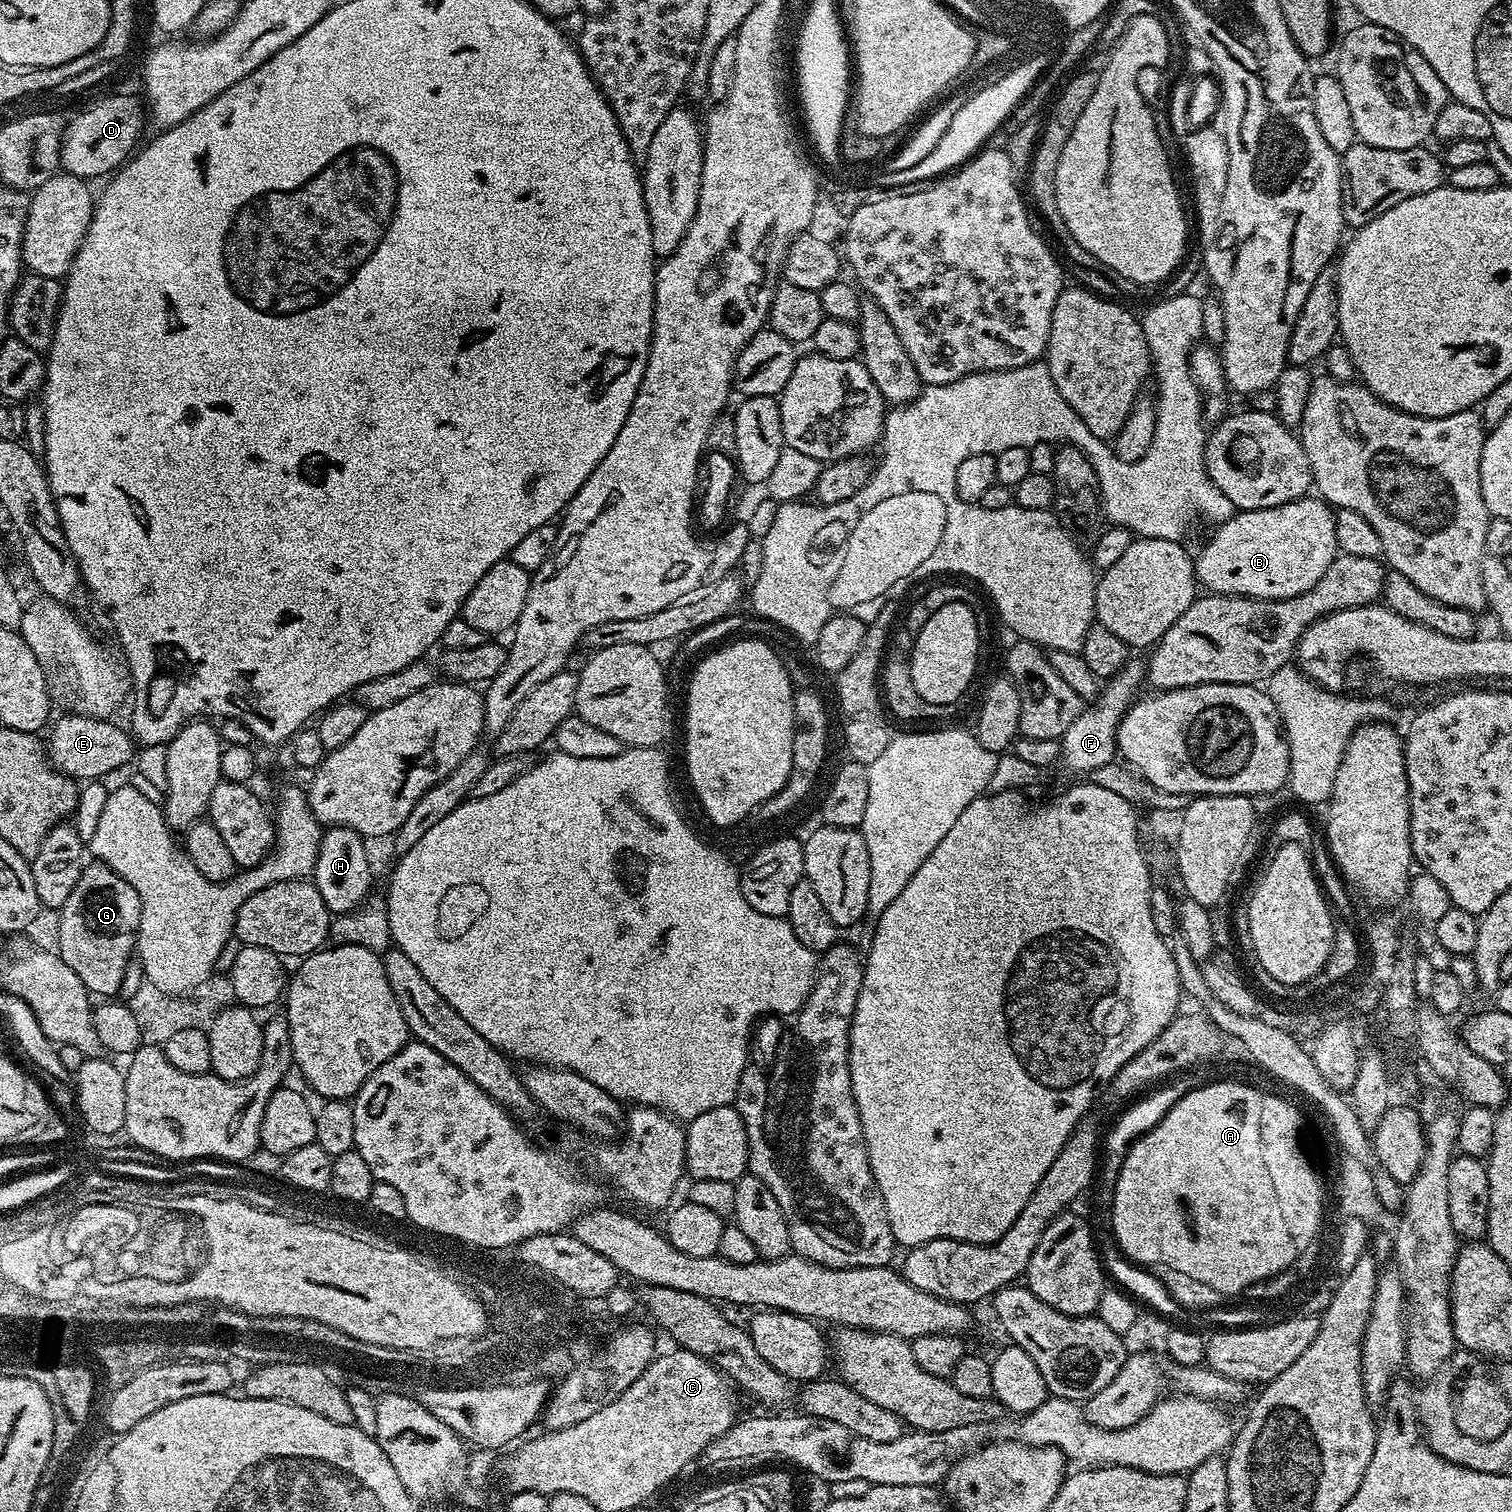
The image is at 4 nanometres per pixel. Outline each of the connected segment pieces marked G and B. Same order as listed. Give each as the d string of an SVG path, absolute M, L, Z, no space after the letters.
M99 862L85 863L82 874L78 878L78 886L70 890L70 898L58 909L60 916L60 929L56 932L56 940L60 943L58 954L82 978L84 985L88 987L89 993L96 998L112 998L119 993L122 986L123 975L126 964L131 960L136 950L136 931L140 925L140 899L138 890L110 870L110 866Z
M1309 494L1303 500L1295 500L1294 502L1286 502L1282 506L1270 506L1262 510L1243 510L1237 511L1231 520L1221 523L1216 533L1209 540L1208 545L1197 555L1194 560L1196 569L1196 578L1201 585L1204 584L1209 593L1217 596L1249 596L1255 600L1285 600L1286 598L1294 598L1298 594L1306 594L1306 590L1310 590L1310 586L1314 586L1314 582L1318 582L1318 578L1322 578L1322 574L1326 574L1326 569L1330 566L1330 562L1334 562L1334 558L1338 555L1336 546L1336 535L1334 534L1334 522L1336 521L1335 511L1323 500L1315 495Z

